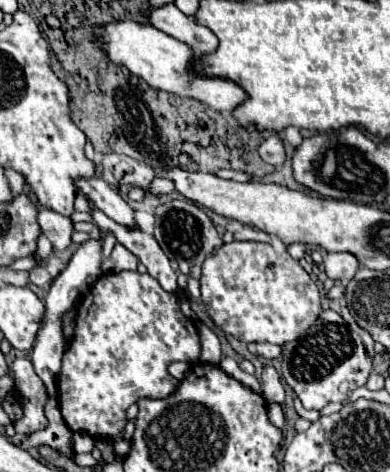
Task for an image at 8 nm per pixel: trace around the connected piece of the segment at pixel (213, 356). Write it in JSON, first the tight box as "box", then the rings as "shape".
{"box":[199,324,221,366],"shape":[[[201,324],[199,326],[199,336],[201,336],[201,362],[211,364],[211,366],[219,366],[221,346],[219,346],[217,334],[209,326]]]}

